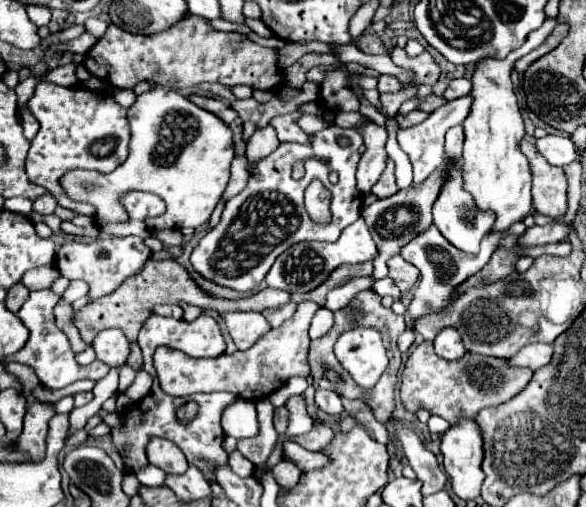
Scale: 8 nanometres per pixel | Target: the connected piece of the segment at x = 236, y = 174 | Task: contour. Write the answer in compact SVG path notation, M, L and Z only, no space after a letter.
M236 156L234 162L232 162L232 178L228 182L228 188L224 192L226 198L232 198L236 196L238 192L242 192L242 188L246 186L246 180L248 180L248 170L246 170L246 158L244 156Z

